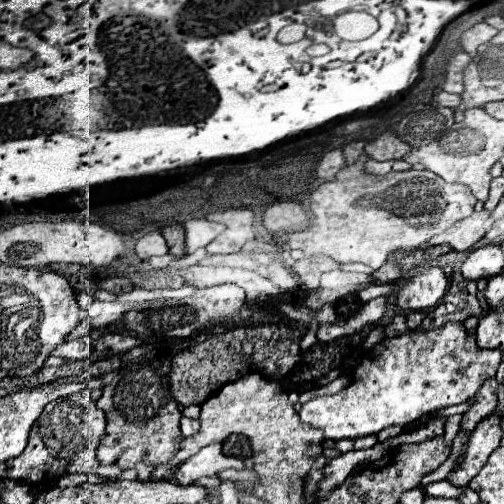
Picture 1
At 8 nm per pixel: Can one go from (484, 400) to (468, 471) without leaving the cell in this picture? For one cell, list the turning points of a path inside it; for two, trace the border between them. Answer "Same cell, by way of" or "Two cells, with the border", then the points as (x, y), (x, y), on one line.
Two cells, with the border (458, 466), (464, 461), (468, 440), (475, 427), (483, 419), (499, 411)

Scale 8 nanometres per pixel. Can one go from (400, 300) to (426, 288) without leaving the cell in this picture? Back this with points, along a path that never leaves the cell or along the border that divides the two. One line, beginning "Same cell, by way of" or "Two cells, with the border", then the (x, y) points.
Same cell, by way of (416, 291), (425, 291)

